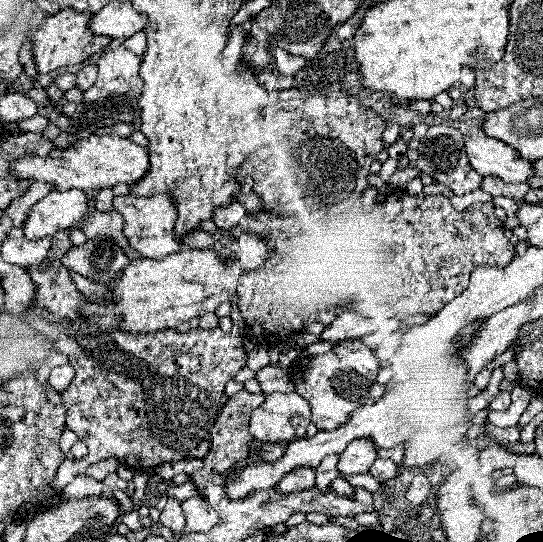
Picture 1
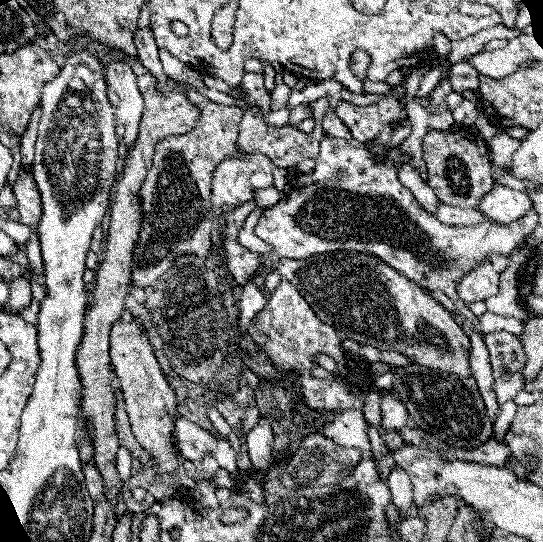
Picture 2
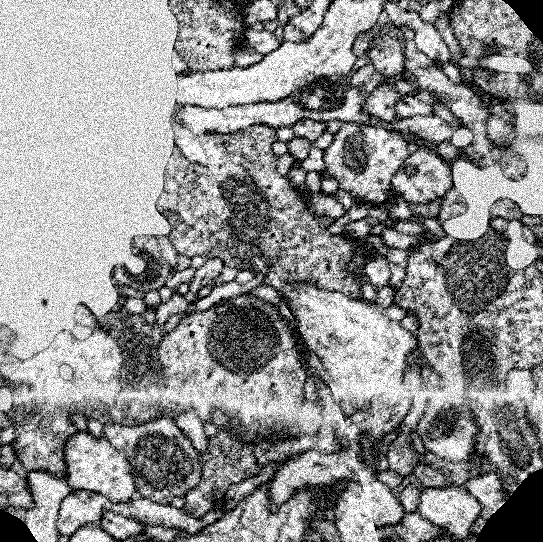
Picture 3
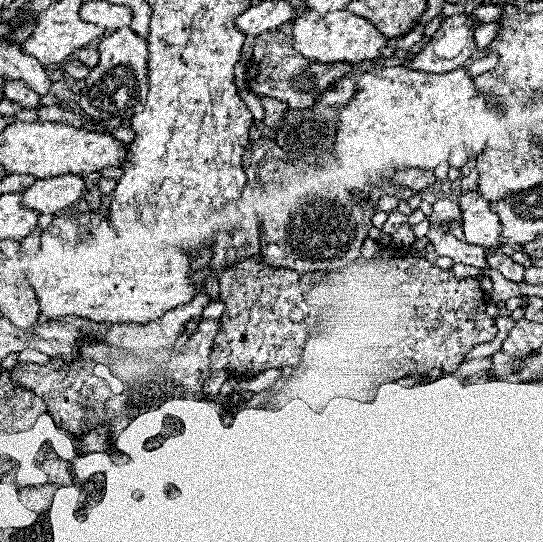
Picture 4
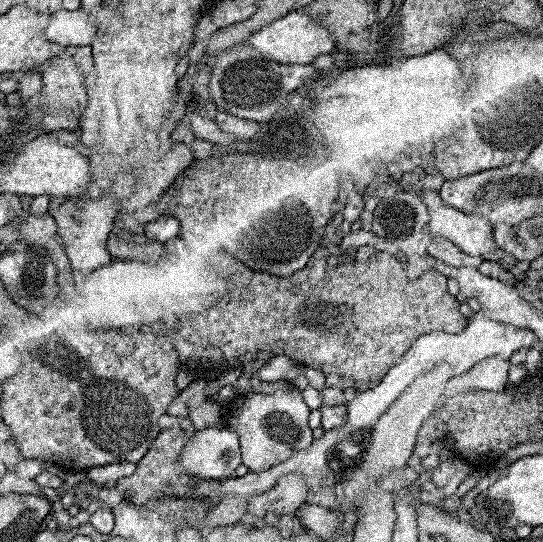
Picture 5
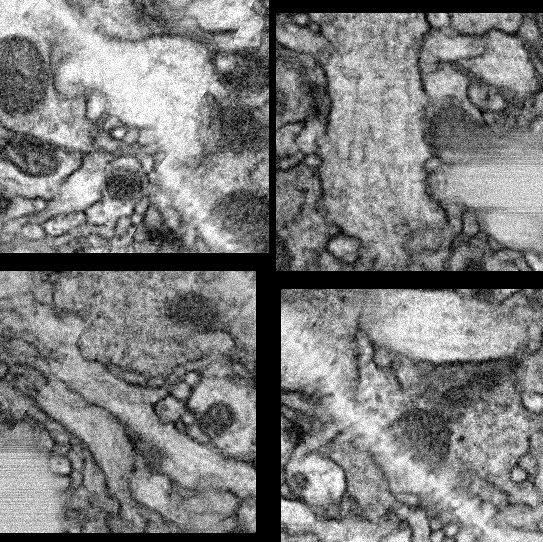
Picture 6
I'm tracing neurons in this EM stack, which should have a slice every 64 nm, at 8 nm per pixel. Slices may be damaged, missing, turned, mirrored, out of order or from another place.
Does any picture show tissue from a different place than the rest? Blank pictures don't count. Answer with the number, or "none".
2

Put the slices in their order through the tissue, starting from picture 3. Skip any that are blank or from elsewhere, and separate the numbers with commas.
3, 5, 1, 6, 4

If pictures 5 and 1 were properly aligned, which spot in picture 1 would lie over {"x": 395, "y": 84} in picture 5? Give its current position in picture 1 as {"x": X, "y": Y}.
{"x": 446, "y": 9}

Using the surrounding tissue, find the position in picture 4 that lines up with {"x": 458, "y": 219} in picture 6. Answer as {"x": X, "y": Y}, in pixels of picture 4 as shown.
{"x": 103, "y": 186}

